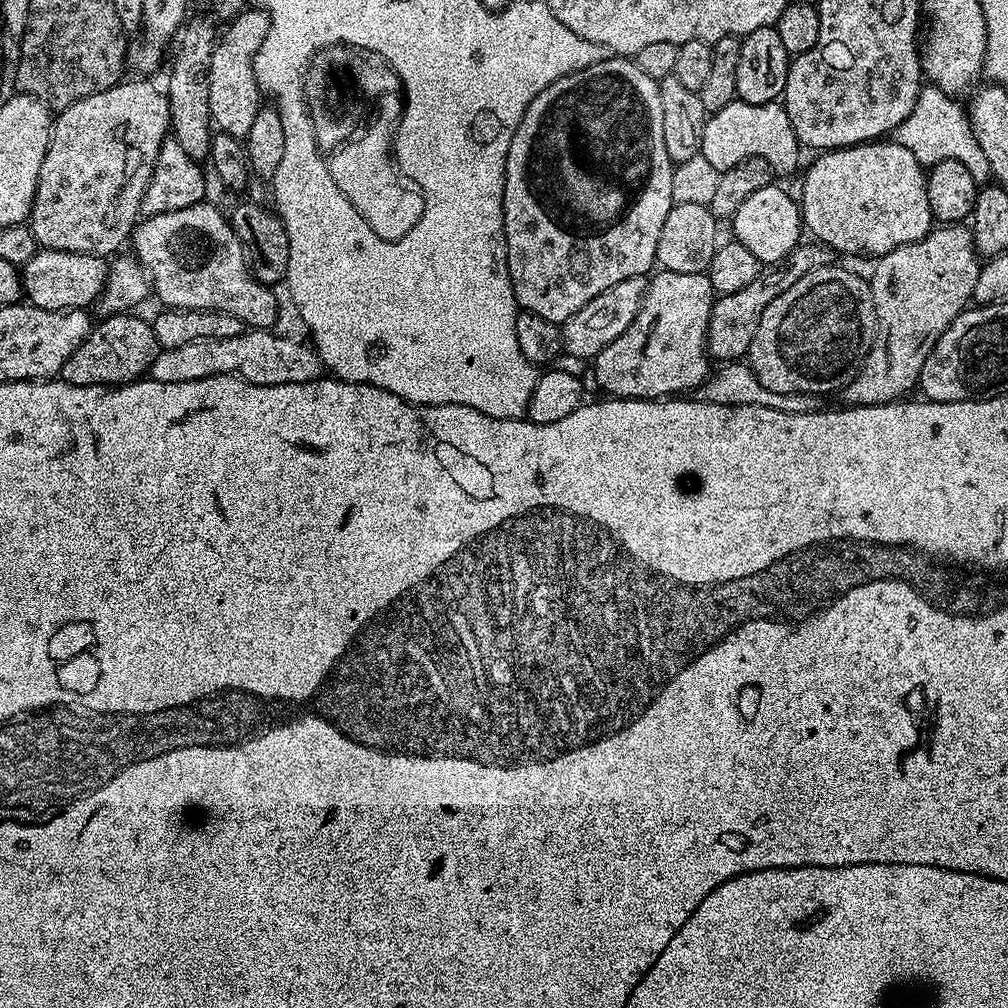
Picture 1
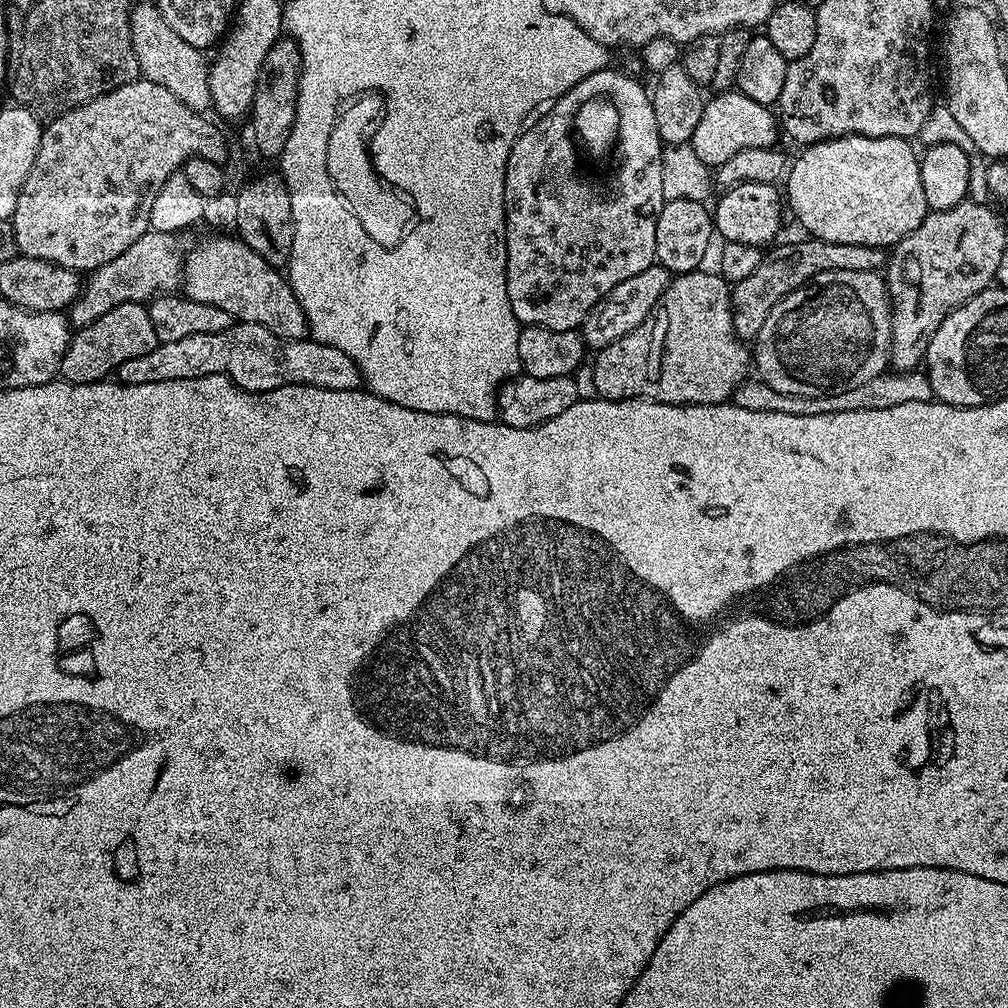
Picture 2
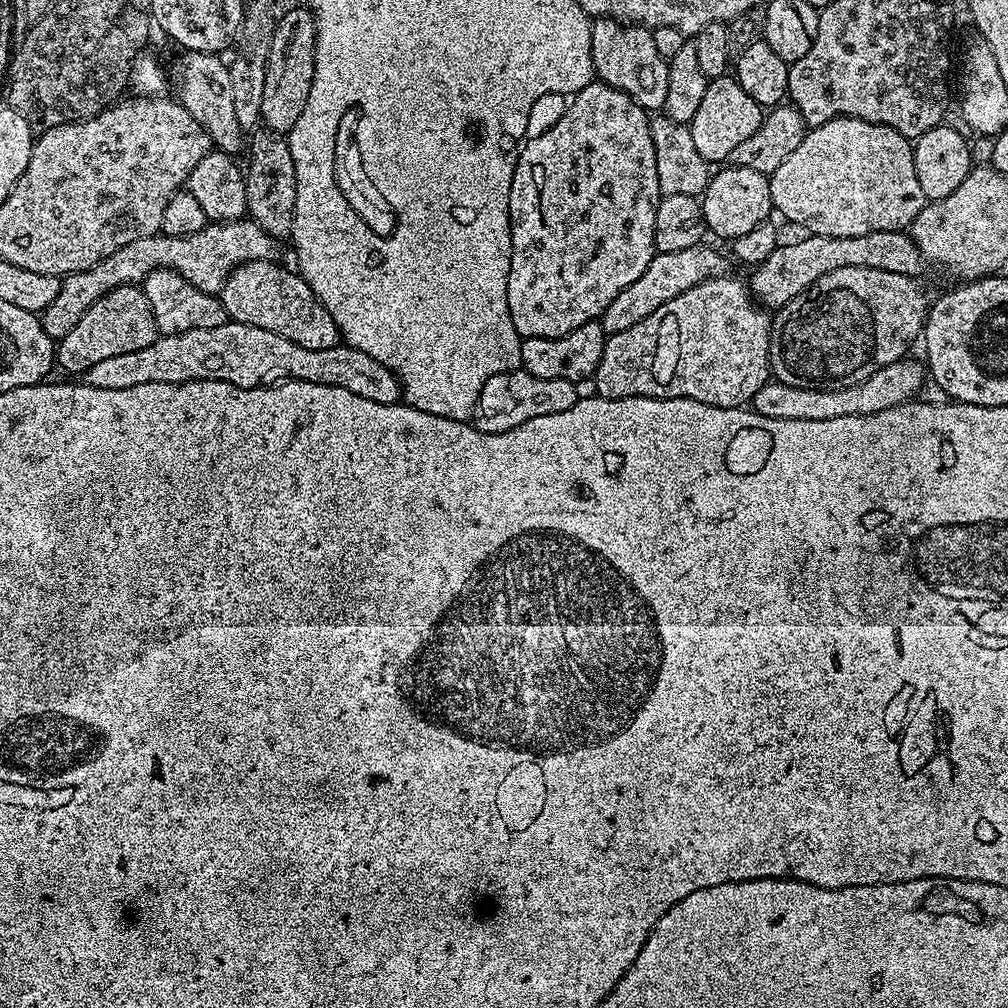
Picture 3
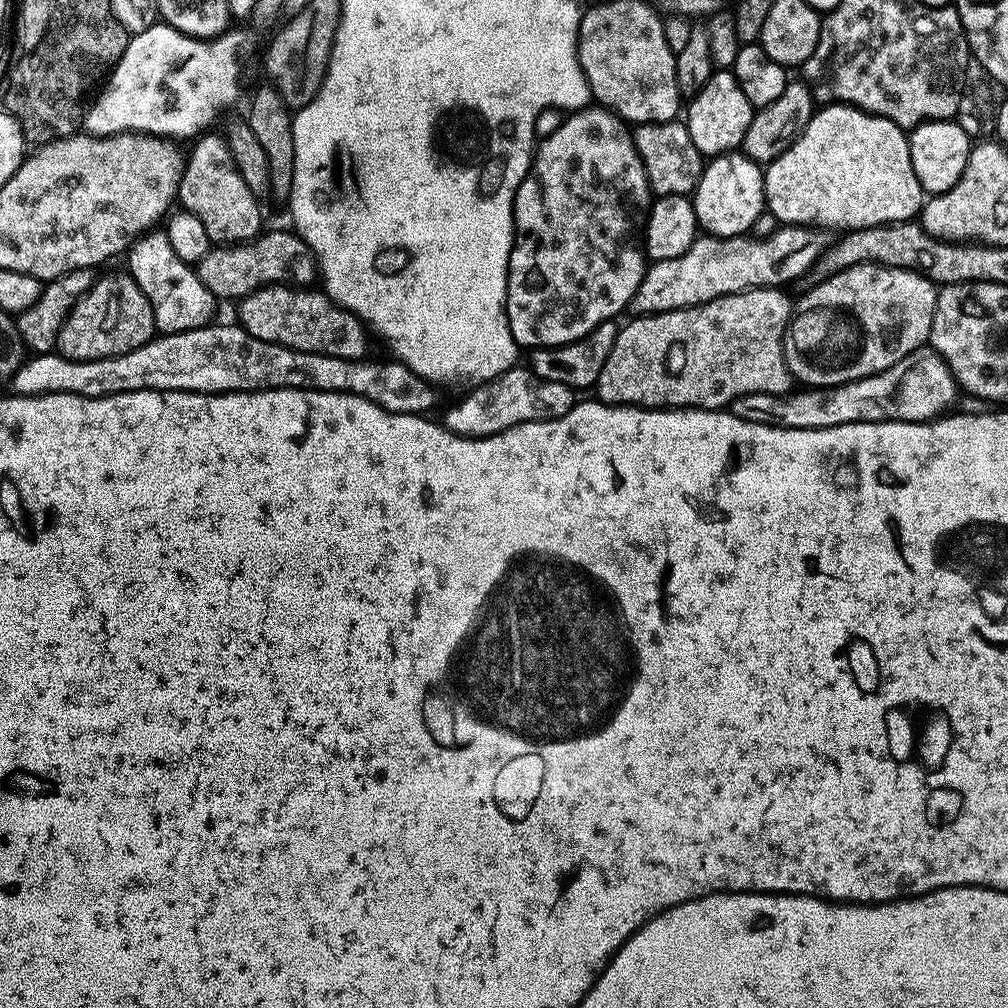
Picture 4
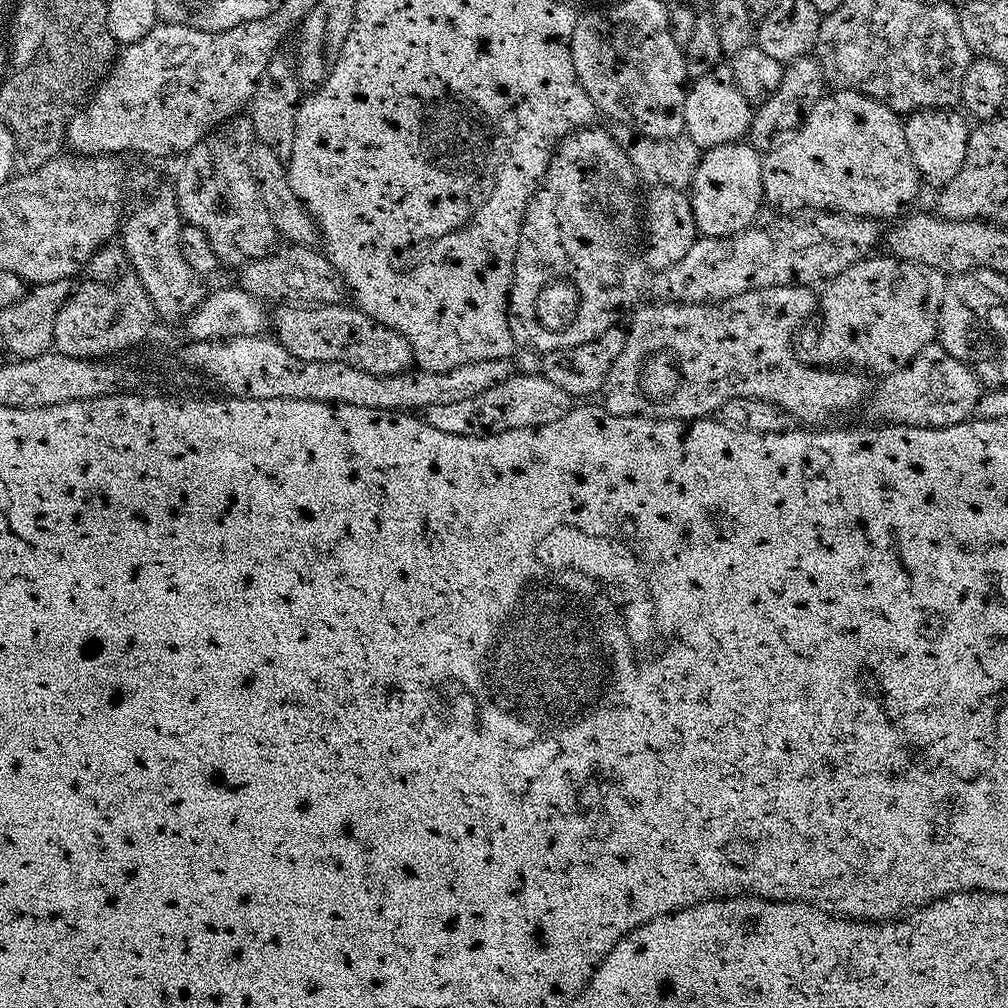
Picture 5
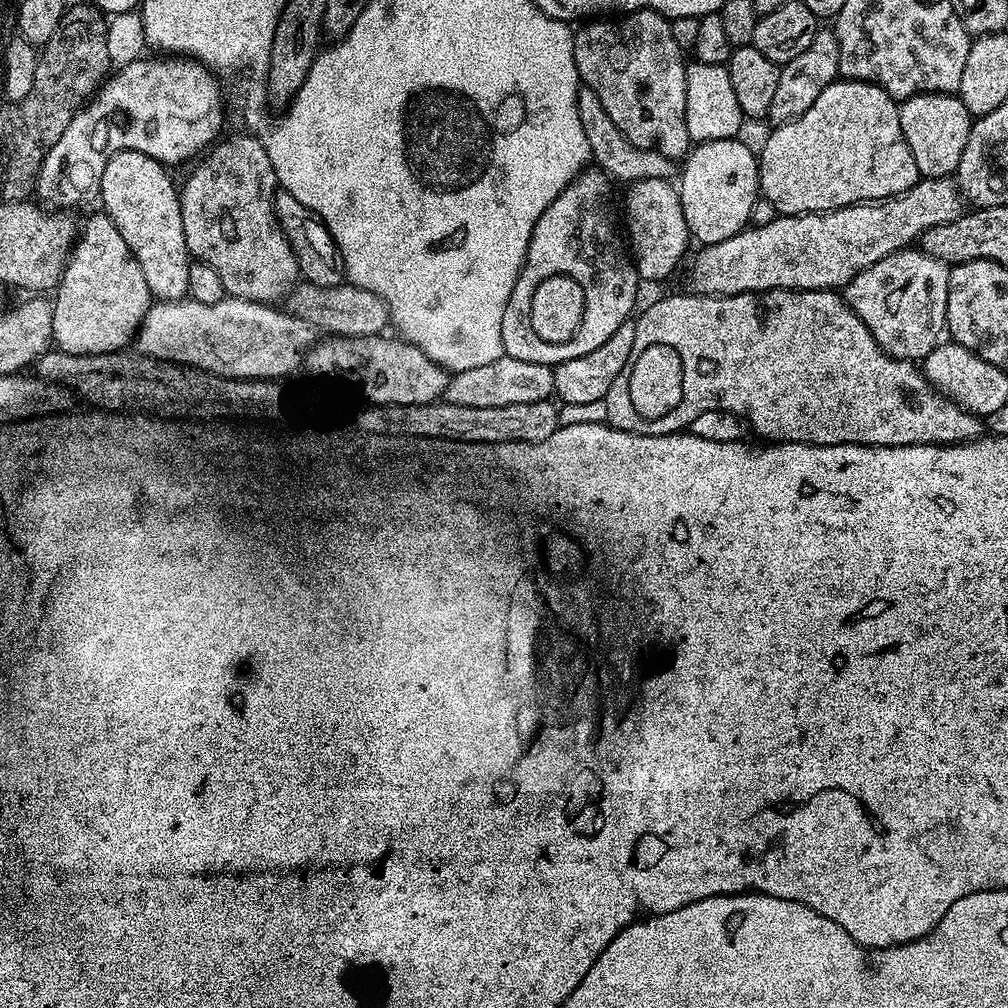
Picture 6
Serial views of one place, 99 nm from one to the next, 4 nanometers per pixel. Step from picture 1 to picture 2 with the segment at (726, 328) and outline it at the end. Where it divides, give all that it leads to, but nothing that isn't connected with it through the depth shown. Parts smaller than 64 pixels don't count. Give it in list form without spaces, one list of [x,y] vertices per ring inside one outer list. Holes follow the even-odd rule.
[[[803,238],[797,244],[784,244],[764,252],[764,261],[754,274],[732,284],[732,321],[737,336],[745,342],[755,341],[758,330],[766,322],[770,310],[807,280],[830,270],[858,270],[859,272],[880,272],[886,264],[886,252],[882,248],[854,246],[850,242],[826,242],[815,238]]]

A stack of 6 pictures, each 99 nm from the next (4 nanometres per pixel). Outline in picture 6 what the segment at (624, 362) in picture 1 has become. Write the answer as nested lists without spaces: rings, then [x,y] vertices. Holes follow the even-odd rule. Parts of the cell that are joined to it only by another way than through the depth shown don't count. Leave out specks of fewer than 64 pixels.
[[[776,288],[773,292],[747,292],[737,296],[687,295],[664,296],[635,317],[634,350],[630,350],[630,358],[626,366],[622,366],[622,374],[614,378],[614,386],[610,386],[604,399],[607,423],[613,428],[643,436],[669,436],[672,432],[685,431],[692,425],[694,418],[698,418],[698,414],[706,414],[706,410],[722,410],[733,412],[747,427],[749,424],[764,439],[761,441],[777,444],[873,444],[875,448],[897,448],[911,444],[962,444],[977,439],[985,431],[985,421],[981,417],[937,392],[913,361],[896,360],[885,354],[874,334],[866,330],[866,322],[854,314],[839,291],[815,288],[812,292],[805,292]]]

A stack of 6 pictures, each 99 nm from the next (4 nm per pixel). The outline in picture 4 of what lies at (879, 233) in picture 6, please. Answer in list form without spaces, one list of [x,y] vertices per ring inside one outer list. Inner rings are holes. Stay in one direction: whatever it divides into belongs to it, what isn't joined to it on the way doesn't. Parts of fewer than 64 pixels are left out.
[[[780,226],[770,238],[758,240],[751,235],[743,236],[710,236],[697,235],[696,241],[678,258],[666,258],[649,263],[644,269],[644,277],[634,290],[630,308],[636,316],[653,316],[659,312],[673,312],[683,308],[693,308],[699,304],[710,302],[714,298],[722,298],[730,294],[745,292],[751,288],[780,288],[788,286],[791,280],[803,277],[811,268],[826,247],[825,233],[812,226]]]

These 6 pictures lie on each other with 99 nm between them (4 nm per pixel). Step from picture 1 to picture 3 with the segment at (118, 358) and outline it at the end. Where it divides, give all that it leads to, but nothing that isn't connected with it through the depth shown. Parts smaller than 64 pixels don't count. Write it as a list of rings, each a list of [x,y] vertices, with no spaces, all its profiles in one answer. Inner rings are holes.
[[[135,284],[118,286],[110,290],[56,344],[55,363],[64,372],[82,374],[90,370],[90,366],[103,362],[106,358],[114,358],[117,354],[130,354],[130,350],[142,350],[142,346],[150,346],[157,338],[154,310],[150,310],[150,302],[146,302],[143,287]]]

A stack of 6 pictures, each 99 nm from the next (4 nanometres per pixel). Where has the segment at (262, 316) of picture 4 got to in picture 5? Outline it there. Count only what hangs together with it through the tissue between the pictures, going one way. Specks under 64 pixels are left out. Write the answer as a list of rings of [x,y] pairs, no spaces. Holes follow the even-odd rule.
[[[277,303],[276,308],[270,312],[271,335],[294,358],[302,358],[306,362],[344,362],[346,366],[354,366],[354,370],[366,370],[375,376],[393,376],[399,372],[407,372],[413,367],[412,348],[406,342],[402,334],[395,332],[393,328],[387,328],[379,324],[374,318],[370,318],[359,308],[339,304],[314,304],[305,306],[302,304]]]

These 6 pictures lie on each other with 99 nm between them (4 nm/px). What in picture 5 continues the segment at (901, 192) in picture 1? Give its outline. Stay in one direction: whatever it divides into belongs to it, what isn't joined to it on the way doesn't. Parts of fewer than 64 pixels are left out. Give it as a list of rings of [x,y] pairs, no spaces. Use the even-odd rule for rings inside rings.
[[[832,90],[827,94],[829,96],[822,97],[813,108],[811,105],[807,109],[803,124],[791,136],[781,139],[763,157],[765,201],[777,210],[785,208],[788,214],[797,210],[827,210],[857,218],[871,218],[877,222],[899,217],[907,204],[915,202],[922,185],[922,177],[914,166],[910,146],[906,146],[901,117],[882,102],[860,92]]]

